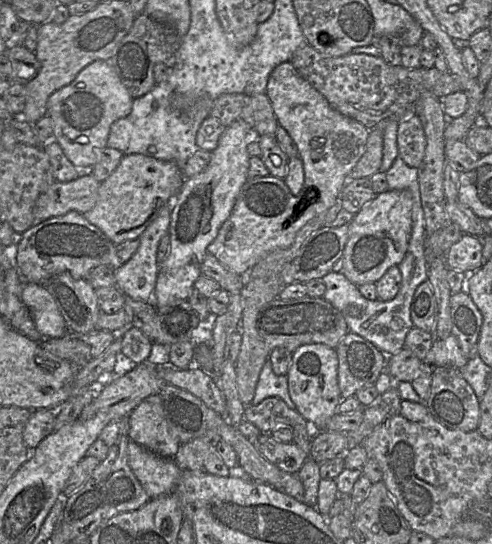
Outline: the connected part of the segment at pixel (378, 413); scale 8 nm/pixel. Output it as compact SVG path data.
M391 388L379 394L372 405L364 407L364 418L361 425L353 431L346 432L348 449L359 445L386 419L400 414L401 397L397 388Z

